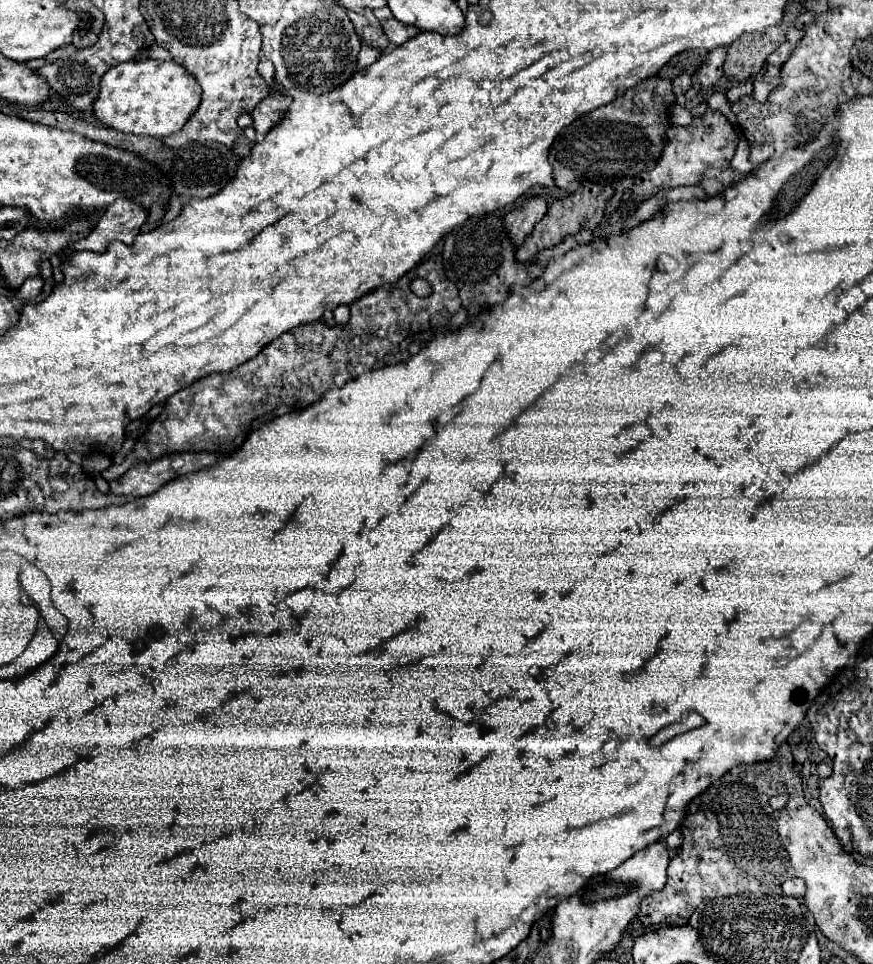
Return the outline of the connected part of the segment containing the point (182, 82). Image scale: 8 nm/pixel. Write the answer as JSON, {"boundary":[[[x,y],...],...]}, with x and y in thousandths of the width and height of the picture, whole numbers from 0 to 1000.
{"boundary":[[[166,61],[145,63],[125,72],[116,82],[116,94],[107,107],[111,123],[139,138],[191,142],[205,136],[230,107],[226,82],[203,63]]]}

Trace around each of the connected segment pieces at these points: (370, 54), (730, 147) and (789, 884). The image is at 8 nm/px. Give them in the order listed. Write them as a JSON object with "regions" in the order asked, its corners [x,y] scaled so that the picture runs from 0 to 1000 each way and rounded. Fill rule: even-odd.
{"regions":[[[[414,49],[414,55],[411,55],[411,63],[409,63],[409,72],[416,72],[416,70],[420,70],[420,67],[425,67],[425,65],[430,65],[432,63],[432,55],[427,53],[427,51],[423,51],[423,49]]],[[[810,113],[805,121],[794,123],[794,128],[787,132],[771,130],[764,136],[764,150],[762,150],[759,161],[753,167],[750,175],[730,182],[730,192],[725,194],[727,209],[737,209],[759,196],[769,196],[769,194],[778,194],[778,192],[798,192],[805,186],[810,175],[833,175],[844,148],[847,148],[847,144],[842,140],[840,132],[824,115]]],[[[904,912],[895,920],[897,920],[897,926],[906,928],[906,930],[920,930],[922,922],[924,922],[922,914],[918,914],[918,912]]]]}

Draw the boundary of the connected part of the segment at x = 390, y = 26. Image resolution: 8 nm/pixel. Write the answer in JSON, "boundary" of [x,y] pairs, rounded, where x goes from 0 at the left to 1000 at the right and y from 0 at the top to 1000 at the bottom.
{"boundary":[[[455,20],[439,22],[436,26],[439,26],[439,32],[441,32],[441,36],[446,36],[446,43],[448,43],[450,47],[459,47],[459,45],[464,45],[466,40],[471,40],[471,38],[475,38],[475,36],[480,34],[478,28],[462,26],[462,24],[457,24]]]}

